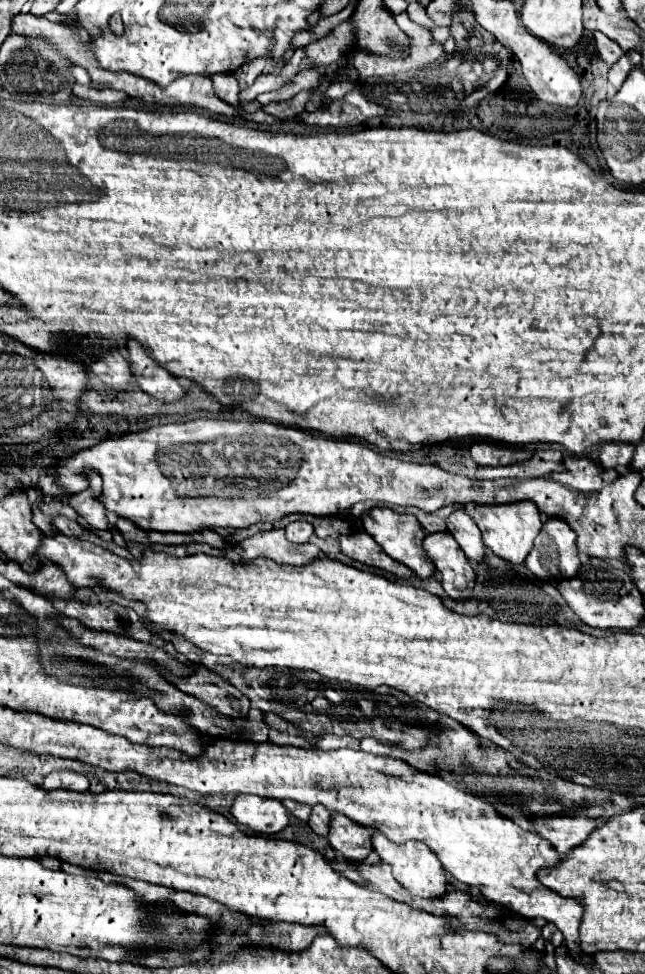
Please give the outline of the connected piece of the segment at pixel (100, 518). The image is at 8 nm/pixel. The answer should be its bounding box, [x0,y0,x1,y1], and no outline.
[69,474,109,530]

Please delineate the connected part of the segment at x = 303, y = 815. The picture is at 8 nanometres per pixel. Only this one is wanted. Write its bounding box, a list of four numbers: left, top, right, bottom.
[282,799,311,822]

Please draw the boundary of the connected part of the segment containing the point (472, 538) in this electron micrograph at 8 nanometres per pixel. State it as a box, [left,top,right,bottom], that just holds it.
[447,510,485,564]

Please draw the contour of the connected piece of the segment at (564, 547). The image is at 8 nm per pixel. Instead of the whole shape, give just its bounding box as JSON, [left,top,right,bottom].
[525,518,581,582]

